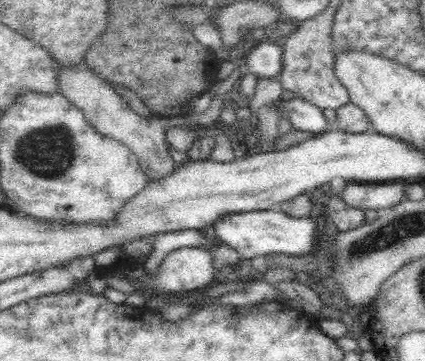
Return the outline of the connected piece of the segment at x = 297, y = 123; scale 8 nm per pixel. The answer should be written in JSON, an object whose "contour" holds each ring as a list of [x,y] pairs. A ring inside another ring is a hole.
{"contour":[[[301,98],[285,102],[283,112],[291,119],[293,129],[307,130],[314,136],[335,129],[335,124],[329,125],[327,116],[323,116],[323,109]]]}

